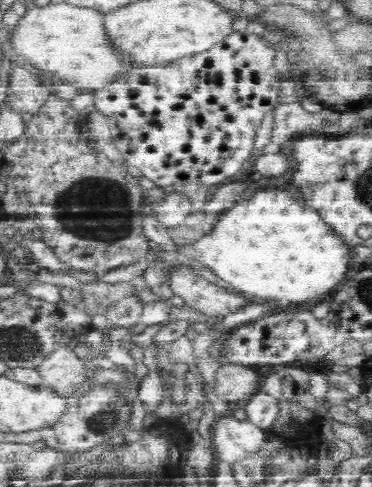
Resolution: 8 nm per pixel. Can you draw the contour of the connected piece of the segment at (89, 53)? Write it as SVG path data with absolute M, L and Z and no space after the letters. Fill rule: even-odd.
M69 2L59 4L49 3L46 6L37 6L26 10L23 17L12 27L7 27L10 32L8 44L15 52L15 59L25 66L33 68L46 79L52 79L62 84L72 84L85 91L104 88L122 70L128 70L128 65L116 59L116 53L108 41L104 31L103 13L81 6L72 6Z

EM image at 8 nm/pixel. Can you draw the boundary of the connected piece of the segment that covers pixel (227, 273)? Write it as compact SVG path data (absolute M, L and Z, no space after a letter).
M270 188L270 190L262 190L252 195L252 200L248 198L239 202L234 208L227 210L221 219L211 228L208 229L210 234L204 235L201 239L197 240L191 245L182 247L178 252L170 253L168 251L162 251L161 261L163 263L183 262L184 264L191 264L199 262L203 266L212 270L215 276L222 278L222 280L231 284L237 291L244 294L246 297L250 297L254 300L275 300L281 306L283 304L289 304L291 302L312 302L312 300L327 300L331 299L332 295L338 290L345 282L346 272L348 272L348 266L355 262L355 258L350 258L350 246L344 242L342 236L338 236L318 214L318 210L306 206L306 204L300 204L288 190L278 190L278 188Z

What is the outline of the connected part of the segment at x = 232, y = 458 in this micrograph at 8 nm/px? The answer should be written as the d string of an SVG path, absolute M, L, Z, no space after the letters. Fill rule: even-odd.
M228 415L217 419L212 440L216 456L231 465L252 454L264 454L264 444L269 439L265 429L249 420L240 422Z

